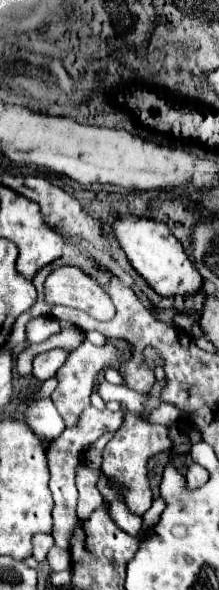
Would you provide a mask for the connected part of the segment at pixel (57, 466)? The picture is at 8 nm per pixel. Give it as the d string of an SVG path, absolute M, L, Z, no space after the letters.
M88 407L84 409L84 413L80 415L78 423L70 429L64 429L64 433L50 445L50 451L46 453L48 457L48 467L50 467L50 491L54 495L54 529L52 529L52 537L56 547L70 551L70 539L72 533L78 525L78 515L76 515L76 501L78 501L78 491L76 491L76 467L78 467L78 455L90 445L94 443L102 433L106 431L118 431L122 425L122 417L104 409L96 409L96 407Z

